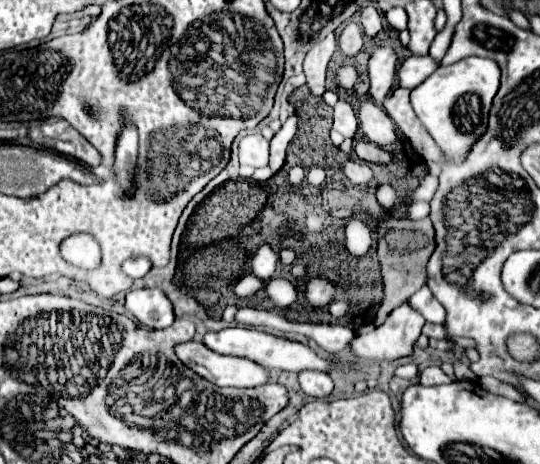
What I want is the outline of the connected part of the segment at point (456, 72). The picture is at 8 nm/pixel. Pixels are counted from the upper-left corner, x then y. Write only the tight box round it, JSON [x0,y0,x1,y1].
[412,56,500,160]

